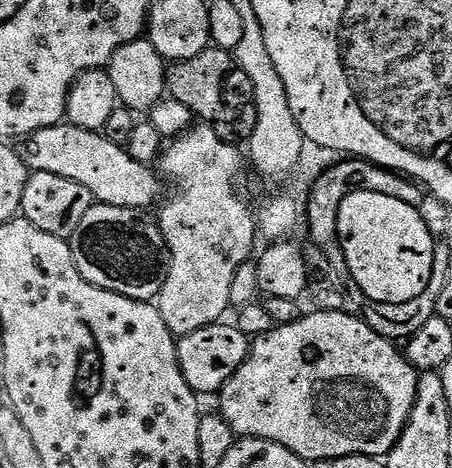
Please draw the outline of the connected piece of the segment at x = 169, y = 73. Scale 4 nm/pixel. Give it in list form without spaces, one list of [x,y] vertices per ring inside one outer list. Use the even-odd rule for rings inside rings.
[[[208,48],[196,59],[175,61],[166,71],[166,92],[169,100],[184,103],[199,122],[212,125],[231,143],[249,142],[256,127],[256,107],[252,82],[240,71],[234,54],[228,49]]]

